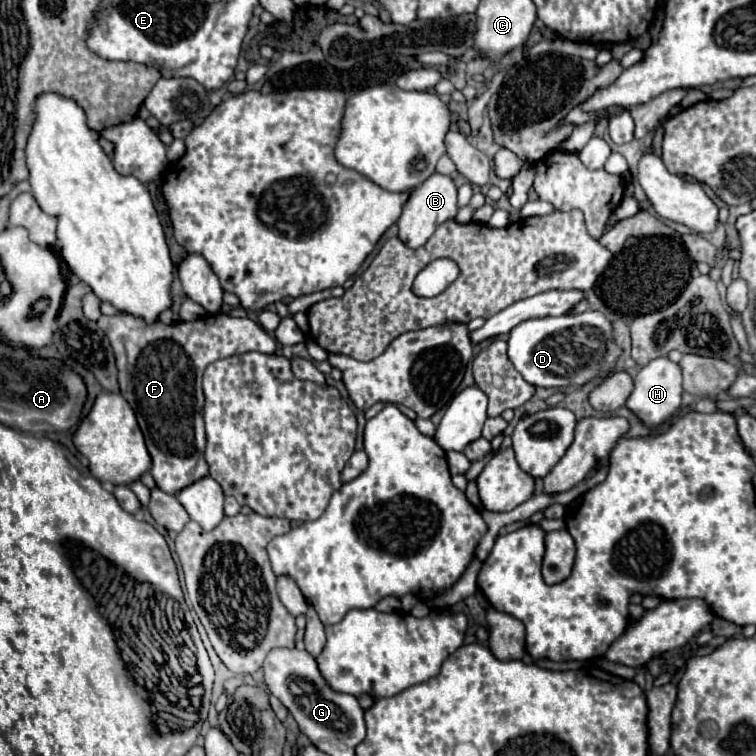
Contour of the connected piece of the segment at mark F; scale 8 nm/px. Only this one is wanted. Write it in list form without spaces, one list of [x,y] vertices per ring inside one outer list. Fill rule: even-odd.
[[[225,312],[209,314],[193,322],[177,322],[173,326],[161,322],[145,324],[141,318],[127,314],[101,316],[97,324],[111,340],[119,370],[119,390],[135,410],[139,428],[145,436],[153,460],[151,476],[163,492],[177,494],[209,472],[203,458],[203,370],[211,362],[231,354],[251,350],[273,354],[277,344],[251,318],[235,318]]]

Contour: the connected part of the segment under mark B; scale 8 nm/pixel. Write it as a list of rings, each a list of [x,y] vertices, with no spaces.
[[[435,172],[421,186],[417,186],[413,190],[413,194],[409,196],[409,200],[403,208],[403,214],[397,222],[399,238],[409,248],[421,248],[431,238],[431,234],[437,230],[437,226],[447,220],[453,220],[455,214],[457,214],[457,188],[449,176]]]

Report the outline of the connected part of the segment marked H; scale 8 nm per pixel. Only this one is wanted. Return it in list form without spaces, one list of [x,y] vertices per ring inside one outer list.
[[[667,356],[653,358],[635,376],[635,390],[627,400],[627,408],[633,410],[647,426],[659,426],[665,418],[677,412],[677,408],[681,406],[681,394],[683,394],[683,388],[681,388],[679,364],[671,362]]]

